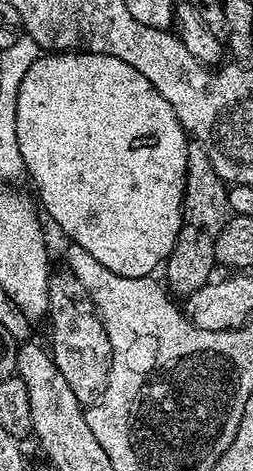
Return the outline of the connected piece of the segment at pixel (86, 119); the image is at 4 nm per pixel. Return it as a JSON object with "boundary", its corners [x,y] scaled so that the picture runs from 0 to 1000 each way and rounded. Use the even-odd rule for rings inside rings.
{"boundary":[[[257,108],[245,113],[170,113],[119,140],[99,168],[83,172],[67,200],[67,299],[103,369],[123,369],[138,386],[134,412],[162,433],[166,446],[269,499],[277,514],[336,529],[415,569],[447,580],[478,582],[498,592],[577,592],[648,565],[652,552],[676,544],[684,520],[708,501],[723,476],[723,403],[739,374],[739,306],[747,289],[723,276],[715,257],[700,257],[700,240],[684,240],[684,223],[526,146],[526,138],[494,138],[462,121],[427,117],[360,117],[348,108]]]}

